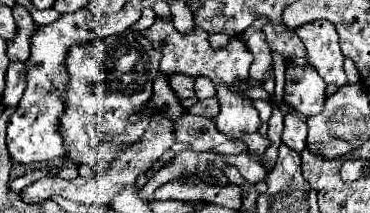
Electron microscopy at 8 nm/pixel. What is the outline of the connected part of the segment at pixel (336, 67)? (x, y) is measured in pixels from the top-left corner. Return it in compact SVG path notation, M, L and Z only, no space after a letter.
M319 19L307 23L295 31L305 45L305 59L317 69L327 85L345 85L347 75L343 71L343 53L339 49L339 37L331 21Z

